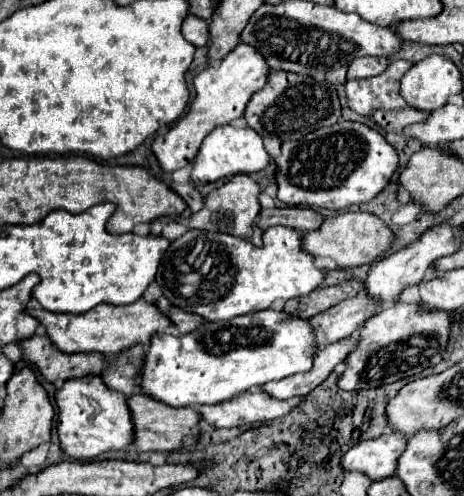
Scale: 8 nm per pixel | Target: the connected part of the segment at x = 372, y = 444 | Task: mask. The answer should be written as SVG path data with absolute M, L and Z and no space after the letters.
M400 432L382 434L380 438L362 440L342 456L342 466L348 472L366 472L372 480L382 480L396 474L396 458L404 452L406 436Z

